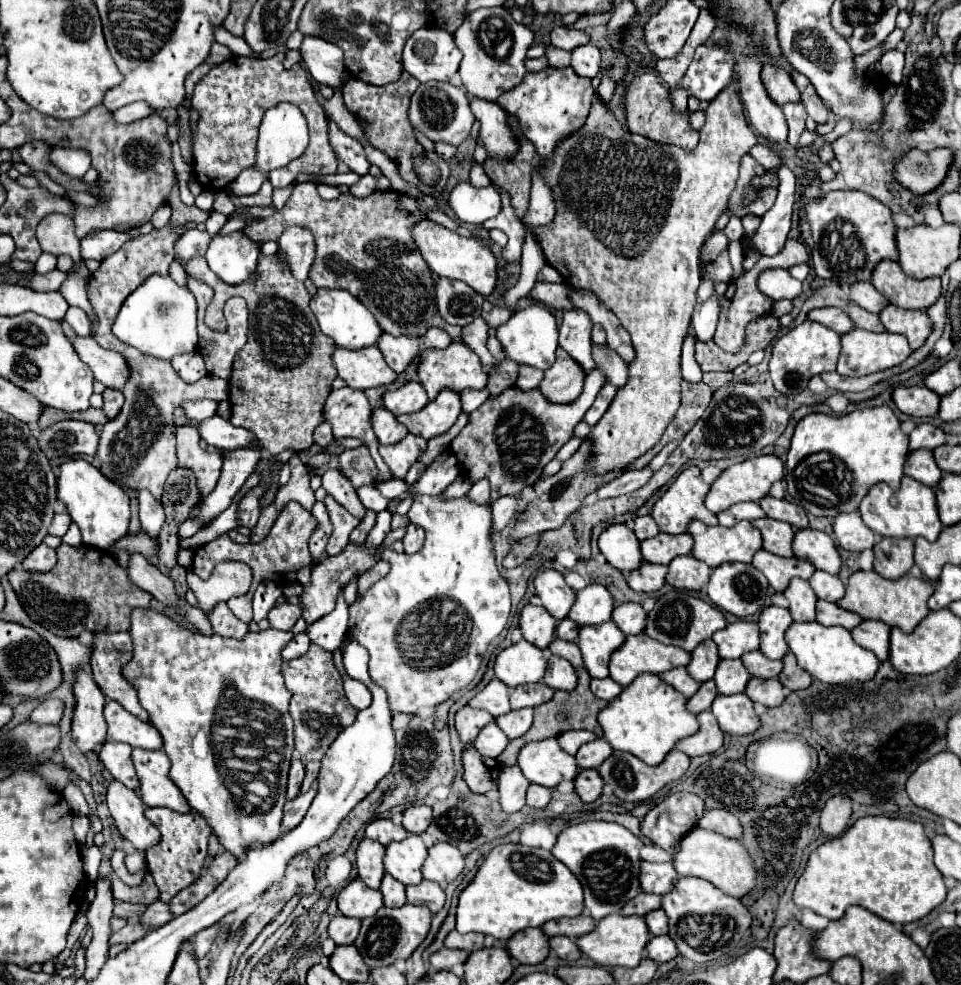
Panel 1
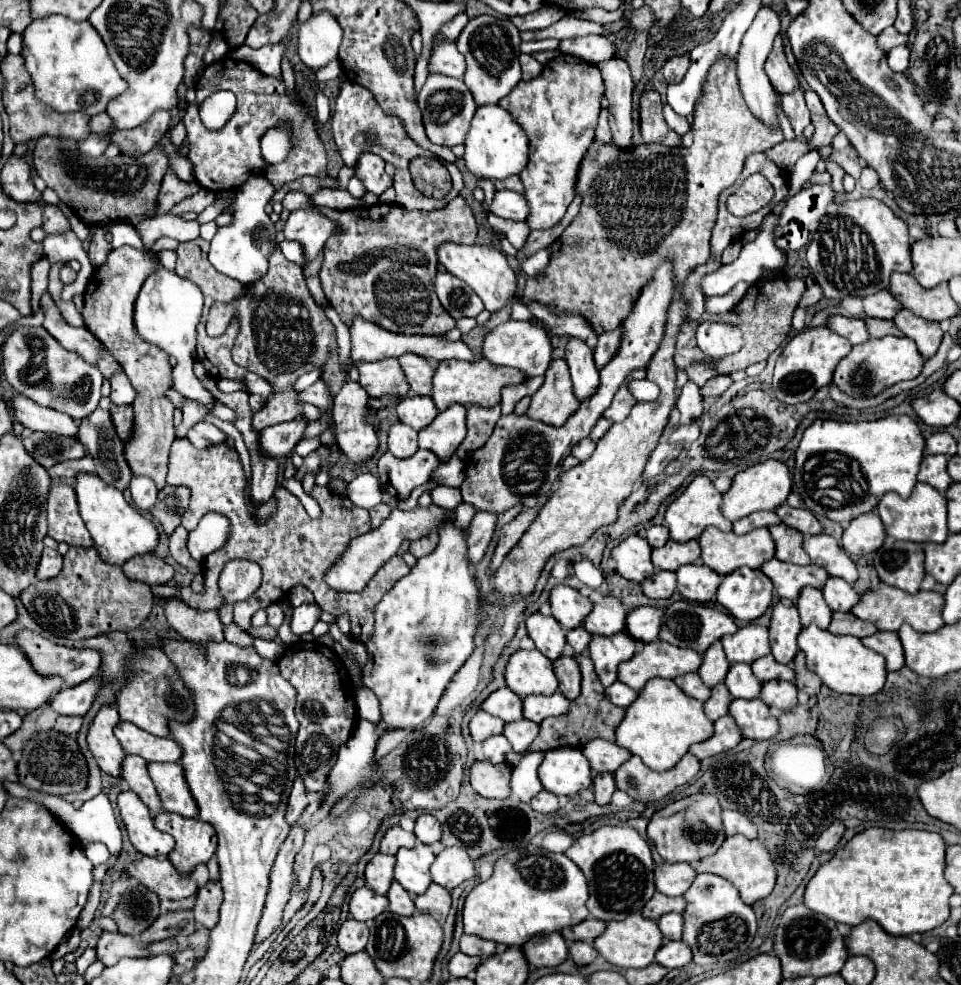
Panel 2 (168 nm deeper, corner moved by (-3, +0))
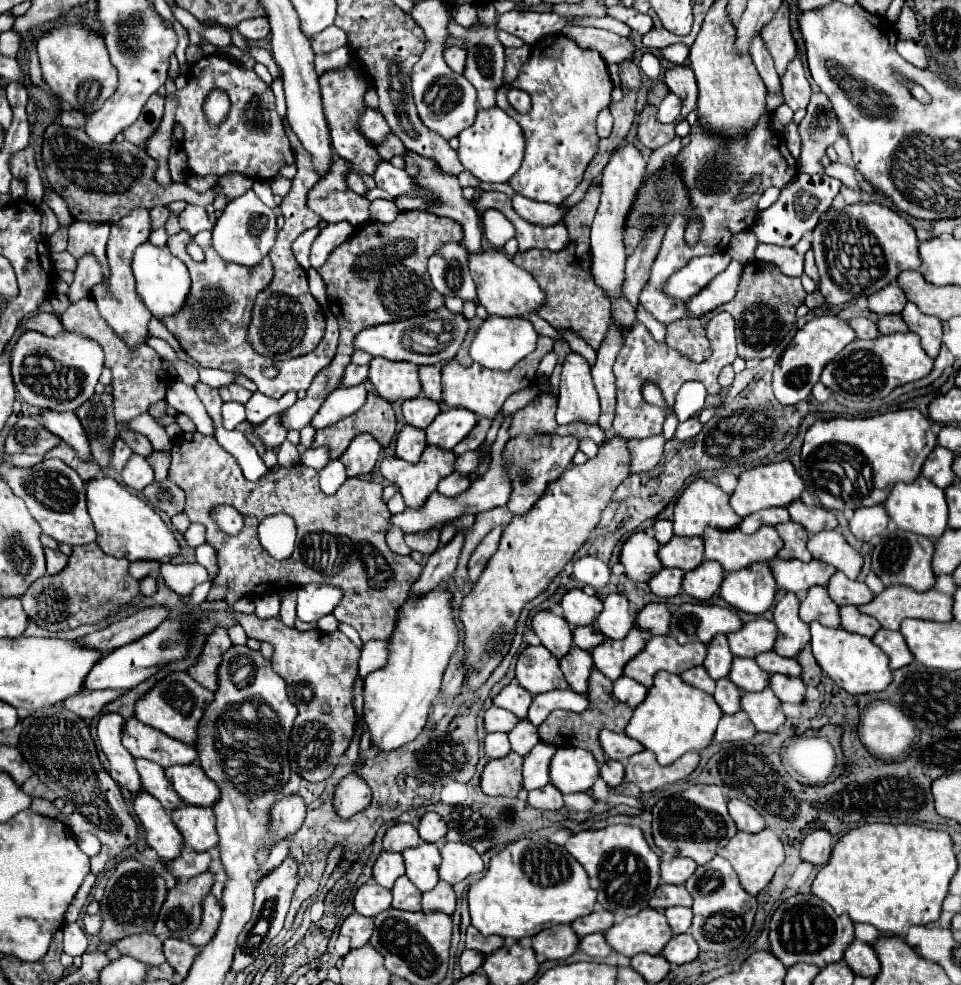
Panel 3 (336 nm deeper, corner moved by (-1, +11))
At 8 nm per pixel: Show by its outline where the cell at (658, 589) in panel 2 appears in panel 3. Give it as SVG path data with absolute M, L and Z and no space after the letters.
M663 568L657 576L651 578L649 586L651 586L653 594L657 594L661 598L671 598L671 596L679 594L683 576L685 576L685 572L679 568Z

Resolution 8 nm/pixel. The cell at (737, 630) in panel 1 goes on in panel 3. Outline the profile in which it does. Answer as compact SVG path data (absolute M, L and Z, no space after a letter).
M757 618L753 622L747 622L741 630L727 634L727 640L733 656L755 658L757 654L773 650L773 644L777 640L777 626L771 620Z

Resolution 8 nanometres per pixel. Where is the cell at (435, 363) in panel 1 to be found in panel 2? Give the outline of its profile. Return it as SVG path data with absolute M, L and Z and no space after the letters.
M449 359L449 361L441 361L439 367L435 369L431 397L433 397L435 407L439 411L447 409L453 403L493 407L495 403L501 401L501 387L513 385L513 383L521 383L521 381L525 381L525 375L521 371L511 369L511 367L493 367L487 359L481 359L481 361Z

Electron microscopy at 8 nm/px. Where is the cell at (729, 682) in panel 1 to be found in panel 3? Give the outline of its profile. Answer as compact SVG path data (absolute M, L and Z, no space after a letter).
M733 660L733 668L729 678L737 688L743 692L761 692L763 688L769 686L769 674L763 672L755 660Z

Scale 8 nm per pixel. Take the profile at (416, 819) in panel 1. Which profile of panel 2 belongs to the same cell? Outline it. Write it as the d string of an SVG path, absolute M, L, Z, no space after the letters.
M423 813L415 821L415 835L417 835L417 839L421 843L431 845L431 843L441 839L441 827L439 827L439 823L437 823L437 819L433 815Z

